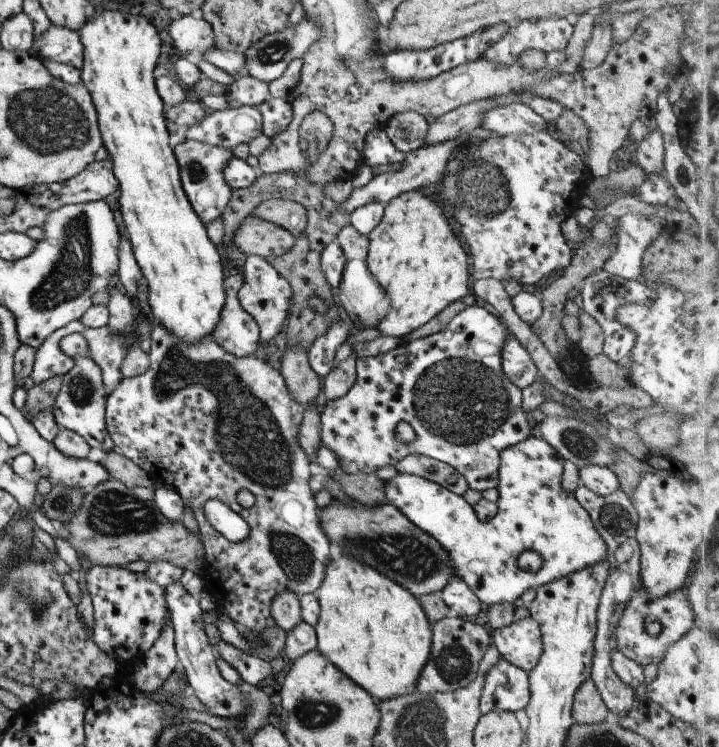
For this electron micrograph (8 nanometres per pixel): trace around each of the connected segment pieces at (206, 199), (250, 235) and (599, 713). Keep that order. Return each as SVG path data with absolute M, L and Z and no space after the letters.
M184 139L173 149L179 164L181 183L196 214L206 226L222 217L230 202L233 188L225 181L224 169L234 157L228 147L214 146L194 139Z
M252 214L248 215L233 234L233 242L240 252L267 260L284 254L295 243L293 234L284 227Z
M593 679L585 680L573 698L571 713L574 722L578 725L595 725L605 720L608 711Z

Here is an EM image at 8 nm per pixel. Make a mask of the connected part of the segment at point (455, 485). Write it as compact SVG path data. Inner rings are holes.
M408 455L397 462L395 468L399 473L418 475L441 484L457 495L463 495L469 489L466 479L455 468L430 457Z

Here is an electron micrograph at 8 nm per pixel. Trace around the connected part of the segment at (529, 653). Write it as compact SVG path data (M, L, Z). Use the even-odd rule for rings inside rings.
M532 617L516 620L505 627L494 629L491 642L496 645L502 659L526 672L536 666L543 651L541 630L539 624Z

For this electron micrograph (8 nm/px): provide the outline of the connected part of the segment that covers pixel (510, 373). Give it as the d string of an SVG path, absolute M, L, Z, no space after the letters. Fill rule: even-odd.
M512 334L507 339L507 344L503 346L501 365L506 376L520 390L530 386L539 376L539 370L529 352Z

